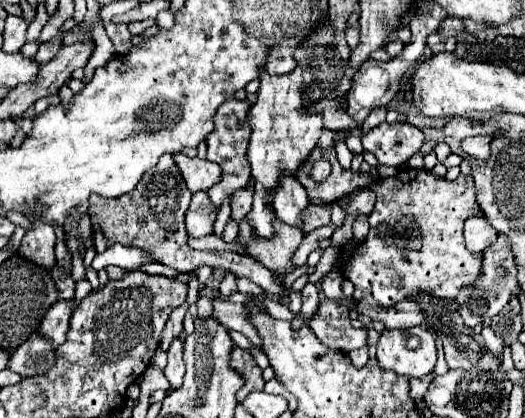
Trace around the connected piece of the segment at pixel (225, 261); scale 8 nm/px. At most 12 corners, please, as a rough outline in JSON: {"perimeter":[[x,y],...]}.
{"perimeter":[[164,153],[120,197],[88,197],[94,249],[140,247],[188,273],[210,265],[290,305],[252,257],[194,251],[192,193]]}

